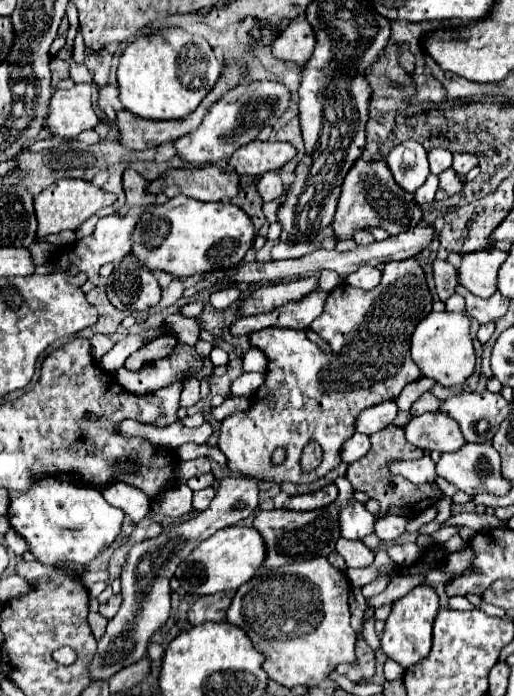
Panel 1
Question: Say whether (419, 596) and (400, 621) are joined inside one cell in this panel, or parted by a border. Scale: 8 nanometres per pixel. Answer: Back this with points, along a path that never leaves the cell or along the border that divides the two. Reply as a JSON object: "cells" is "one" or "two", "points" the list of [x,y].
{"cells":"one","points":[[399,611]]}

